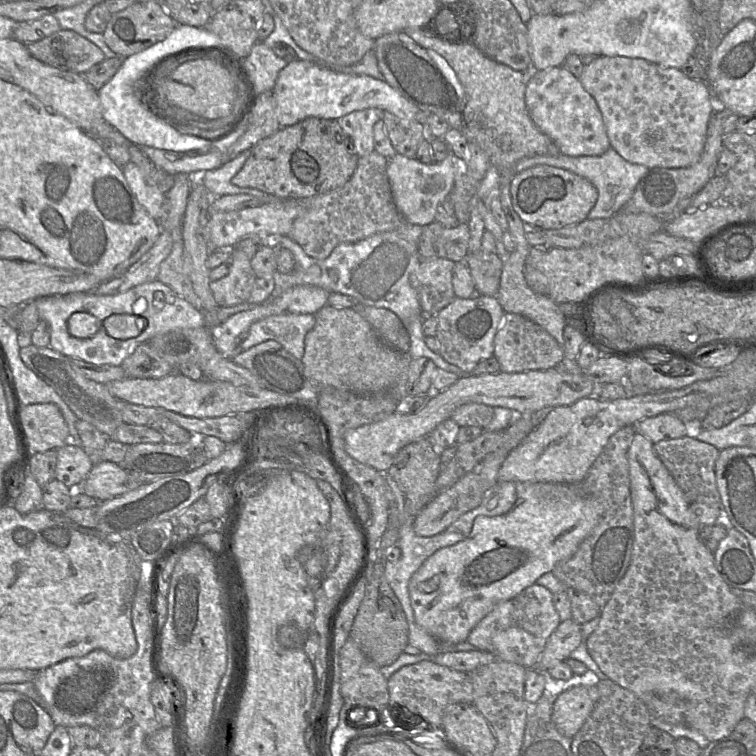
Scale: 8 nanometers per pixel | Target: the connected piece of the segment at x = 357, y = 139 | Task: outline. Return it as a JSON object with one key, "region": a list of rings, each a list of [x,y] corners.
{"region":[[[367,108],[353,111],[337,120],[351,139],[350,144],[359,158],[375,150],[373,127],[383,117],[383,112],[378,108]]]}

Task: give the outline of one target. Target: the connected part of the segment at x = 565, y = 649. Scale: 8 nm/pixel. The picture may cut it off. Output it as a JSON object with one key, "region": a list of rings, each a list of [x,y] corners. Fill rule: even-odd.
{"region":[[[573,619],[562,621],[548,638],[538,662],[538,668],[546,672],[560,661],[570,657],[582,641],[581,625]]]}

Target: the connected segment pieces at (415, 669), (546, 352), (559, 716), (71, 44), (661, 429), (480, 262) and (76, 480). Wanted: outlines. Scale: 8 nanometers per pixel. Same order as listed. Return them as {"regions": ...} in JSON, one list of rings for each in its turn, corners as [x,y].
{"regions":[[[[428,660],[403,666],[390,676],[387,686],[389,692],[390,710],[391,705],[399,705],[407,708],[412,713],[420,716],[431,728],[442,728],[443,715],[447,707],[450,705],[473,704],[473,686],[467,672],[459,672]]],[[[504,313],[503,322],[494,336],[493,356],[498,360],[500,371],[518,373],[529,370],[555,368],[564,359],[563,347],[544,328],[528,318],[516,313]]],[[[578,685],[562,691],[556,698],[552,721],[557,730],[573,738],[591,714],[598,699],[595,685]]],[[[61,29],[26,45],[31,55],[39,61],[81,75],[106,59],[97,45],[73,30]]],[[[662,413],[640,420],[636,432],[641,432],[654,444],[667,439],[679,438],[687,435],[686,424],[673,413]]],[[[480,249],[468,253],[464,263],[471,273],[476,291],[481,295],[496,296],[504,266],[503,258],[495,252]]],[[[67,443],[58,449],[56,479],[68,487],[81,485],[93,468],[93,463],[82,446]]]]}

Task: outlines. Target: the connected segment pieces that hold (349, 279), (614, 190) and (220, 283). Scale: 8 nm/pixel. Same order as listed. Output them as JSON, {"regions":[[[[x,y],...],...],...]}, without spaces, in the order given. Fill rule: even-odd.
{"regions":[[[[403,221],[392,231],[377,233],[354,243],[341,243],[324,260],[310,257],[301,247],[305,255],[303,279],[312,279],[312,283],[307,285],[351,296],[362,304],[391,310],[401,319],[410,335],[409,353],[413,358],[428,358],[436,367],[462,377],[467,374],[446,362],[424,342],[422,320],[425,315],[418,301],[418,293],[410,283],[410,275],[422,261],[418,254],[418,240],[422,232],[423,226]]],[[[610,148],[600,156],[569,157],[565,155],[534,155],[521,159],[515,165],[515,173],[537,165],[548,165],[568,170],[588,179],[598,191],[595,206],[589,212],[587,219],[609,219],[630,201],[640,180],[649,172],[644,165],[626,161],[614,149]]],[[[236,246],[234,248],[229,273],[209,284],[214,300],[220,307],[232,307],[247,302],[257,279],[251,260]]]]}

